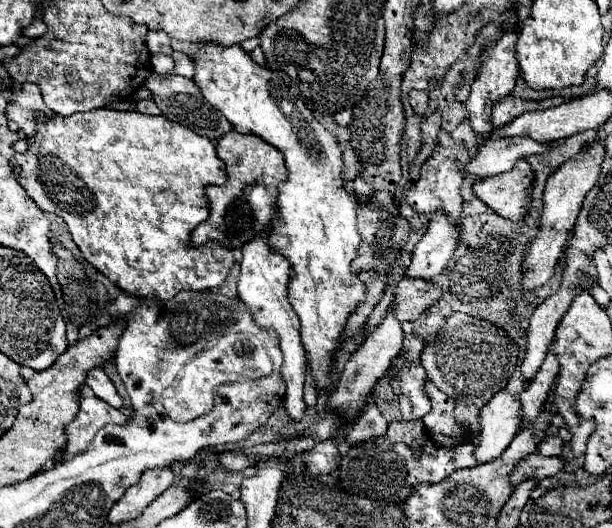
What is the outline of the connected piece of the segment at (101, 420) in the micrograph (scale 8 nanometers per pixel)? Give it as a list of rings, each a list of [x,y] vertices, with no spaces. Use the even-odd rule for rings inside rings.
[[[91,395],[91,397],[83,397],[79,401],[79,411],[77,411],[77,417],[65,427],[67,431],[67,445],[65,449],[61,449],[53,463],[63,463],[63,461],[69,461],[73,457],[77,457],[79,453],[83,453],[89,443],[93,441],[95,433],[105,427],[107,423],[117,423],[117,425],[123,425],[127,421],[127,417],[111,407],[109,403],[105,403],[103,399]]]

